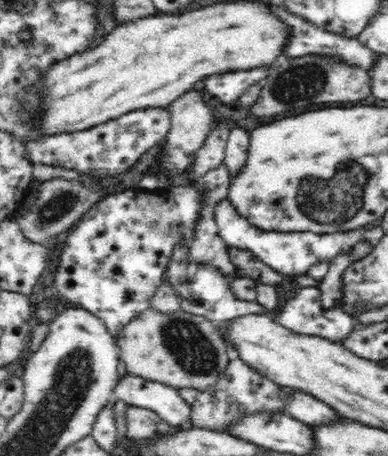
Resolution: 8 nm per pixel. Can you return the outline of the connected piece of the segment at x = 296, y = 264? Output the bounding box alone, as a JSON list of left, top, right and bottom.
[215,198,368,278]

